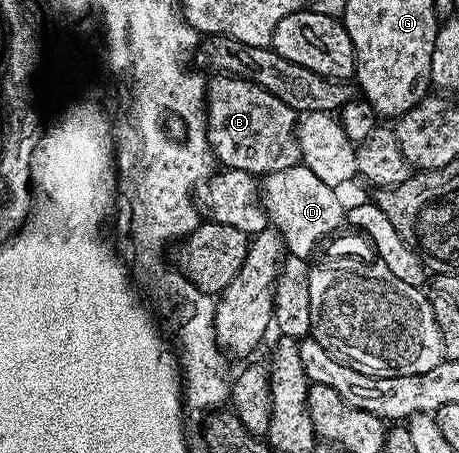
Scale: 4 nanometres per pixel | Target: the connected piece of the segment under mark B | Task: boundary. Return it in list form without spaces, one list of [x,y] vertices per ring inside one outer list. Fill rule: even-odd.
[[[229,75],[211,76],[210,86],[205,86],[206,98],[206,134],[210,150],[217,164],[227,169],[239,169],[255,175],[265,175],[272,171],[284,171],[284,167],[299,164],[298,135],[296,132],[296,114],[288,103],[280,103],[264,87],[251,81]]]

